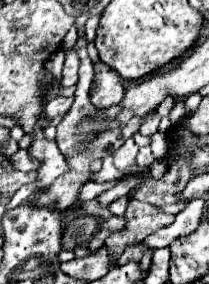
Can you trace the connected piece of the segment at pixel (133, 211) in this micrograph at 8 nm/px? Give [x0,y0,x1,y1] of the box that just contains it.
[104,200,174,266]

